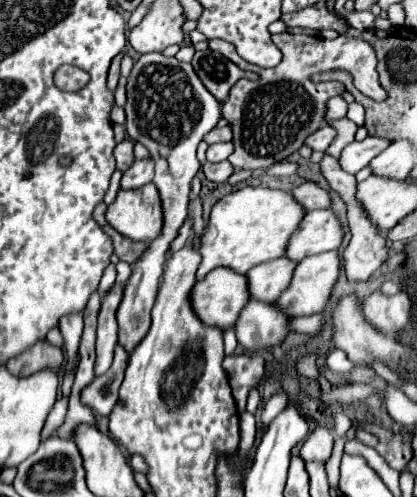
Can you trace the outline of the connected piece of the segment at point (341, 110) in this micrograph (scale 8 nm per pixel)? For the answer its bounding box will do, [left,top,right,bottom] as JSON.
[325,96,347,122]

